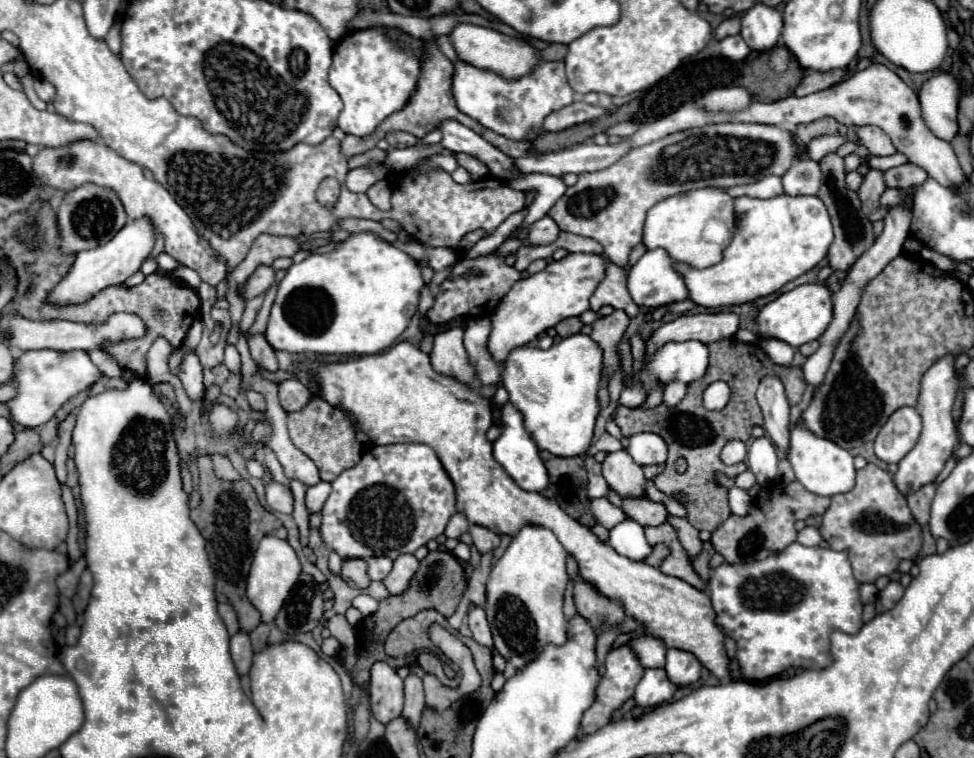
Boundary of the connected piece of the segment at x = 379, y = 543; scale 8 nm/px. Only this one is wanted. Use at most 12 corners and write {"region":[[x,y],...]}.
{"region":[[375,445],[333,481],[343,559],[439,537],[455,485],[429,445]]}

